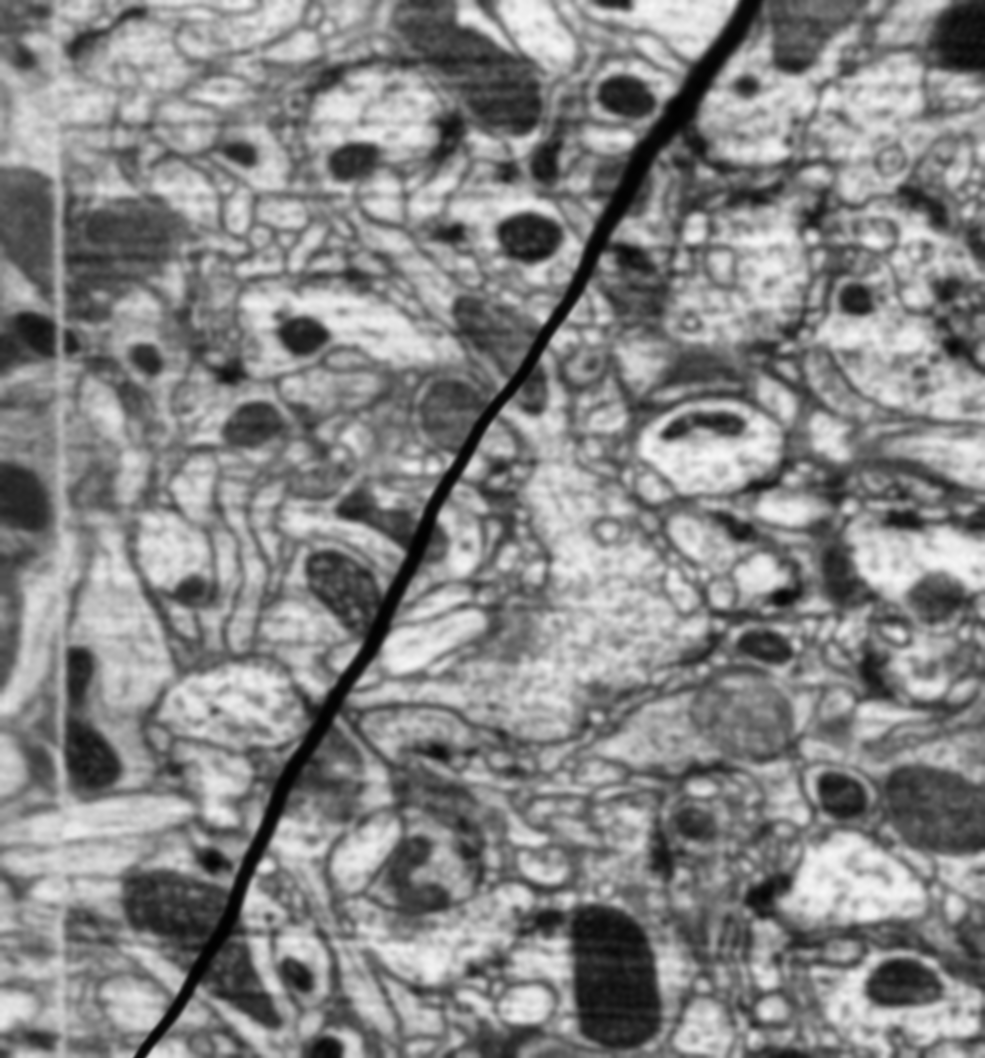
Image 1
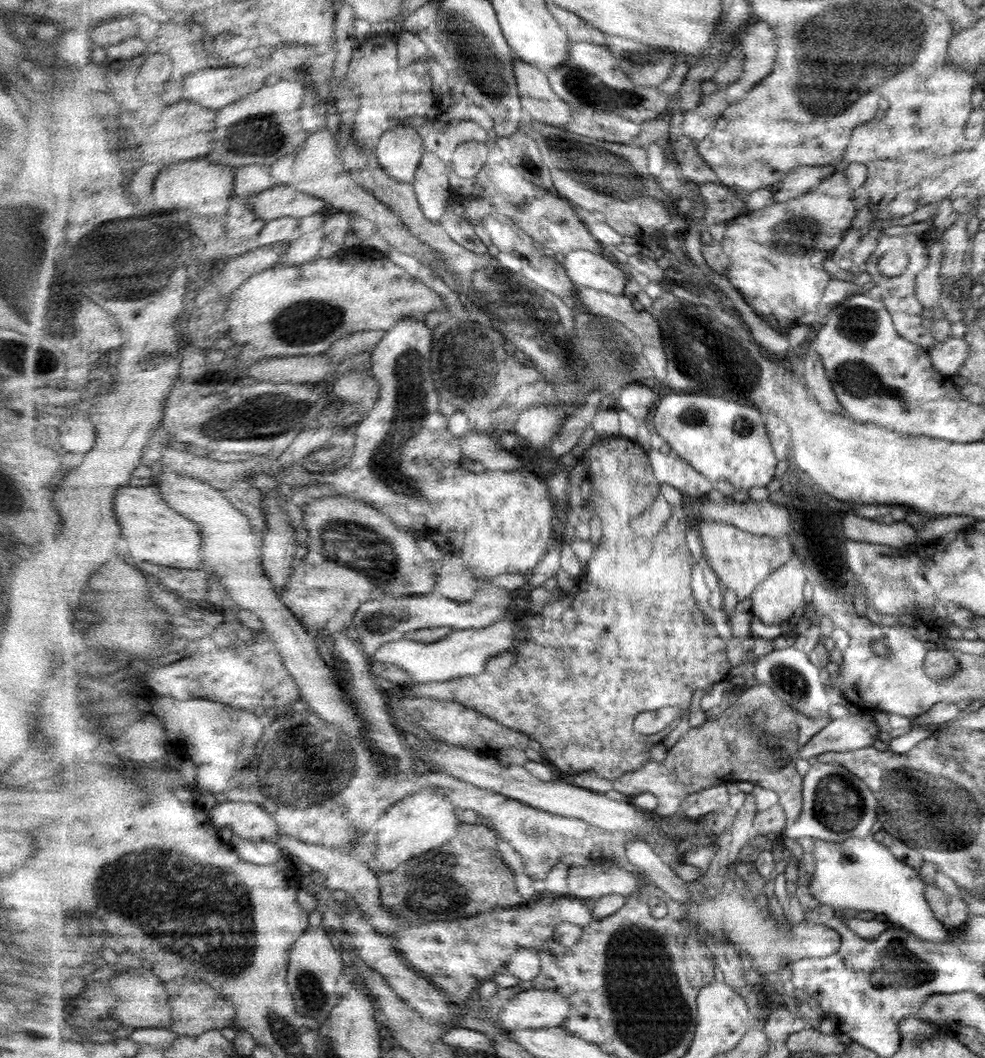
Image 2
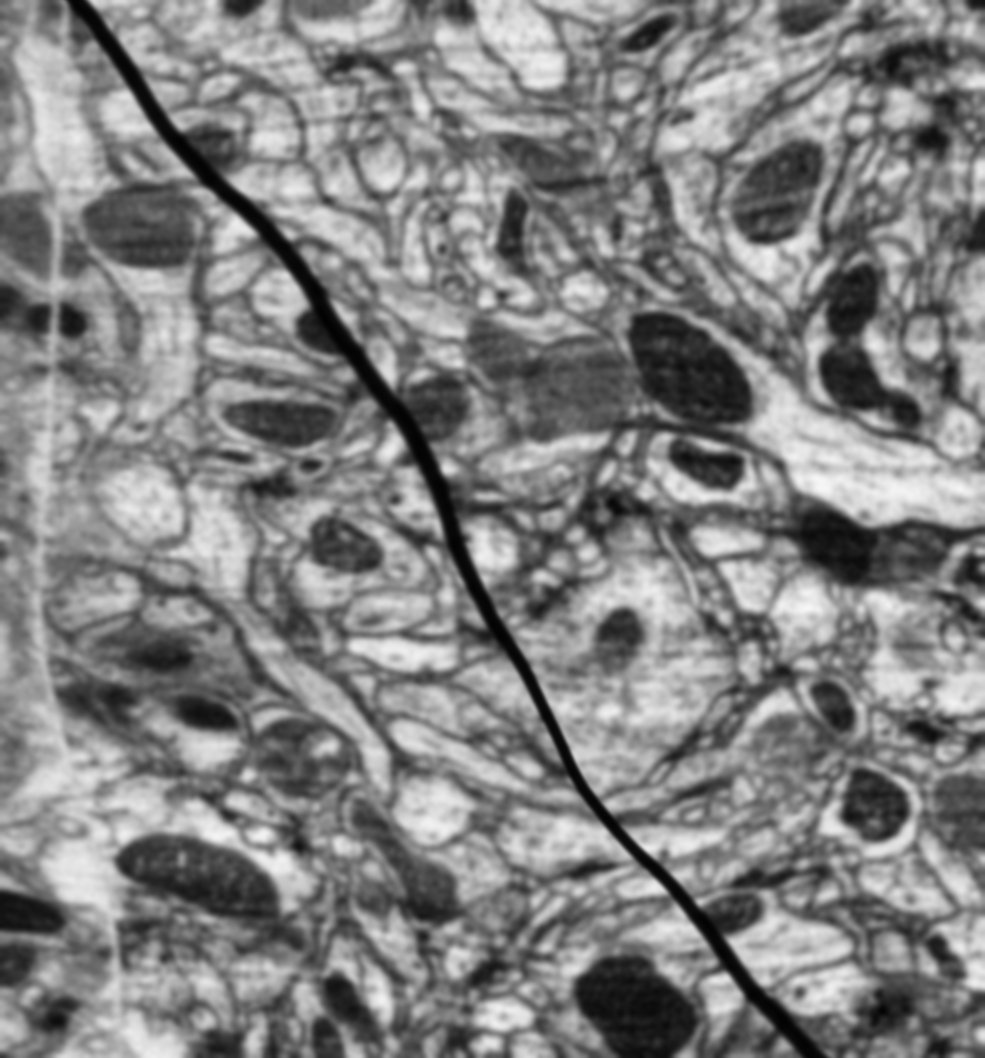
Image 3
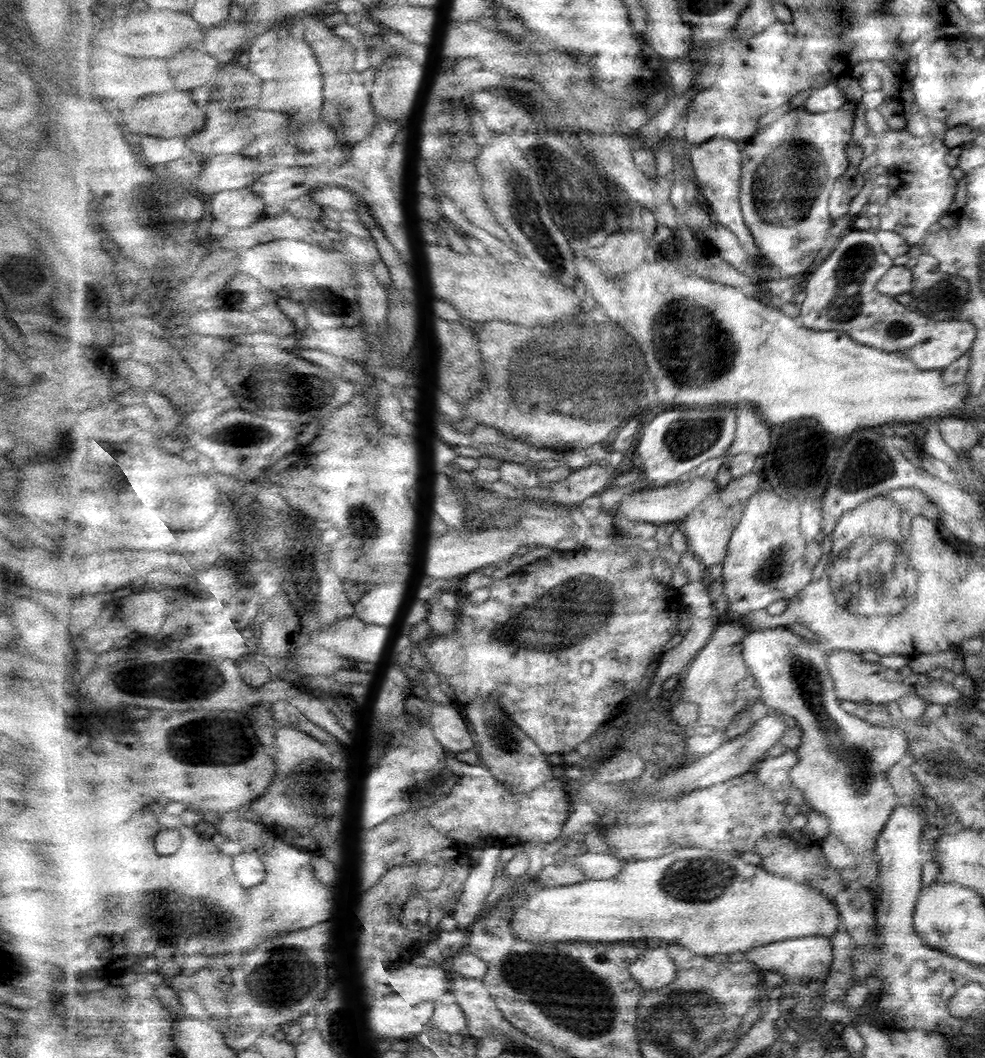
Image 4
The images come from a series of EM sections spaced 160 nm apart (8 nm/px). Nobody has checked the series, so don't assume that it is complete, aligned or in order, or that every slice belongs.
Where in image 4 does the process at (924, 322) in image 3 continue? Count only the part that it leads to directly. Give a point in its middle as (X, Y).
(898, 281)

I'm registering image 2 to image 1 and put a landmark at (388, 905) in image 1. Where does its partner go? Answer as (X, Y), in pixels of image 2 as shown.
(405, 901)

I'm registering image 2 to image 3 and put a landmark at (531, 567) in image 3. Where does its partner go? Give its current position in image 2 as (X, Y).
(558, 531)

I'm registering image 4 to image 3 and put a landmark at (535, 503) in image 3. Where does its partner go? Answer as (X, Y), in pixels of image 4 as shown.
(523, 481)

